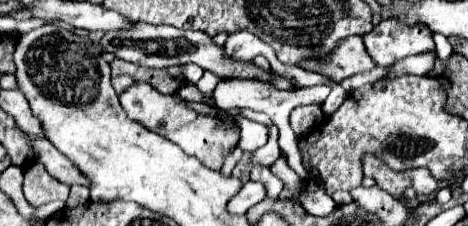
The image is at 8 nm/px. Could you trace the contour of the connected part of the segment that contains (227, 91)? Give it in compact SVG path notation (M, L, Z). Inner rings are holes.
M221 80L213 92L215 104L221 110L229 108L251 108L255 112L265 112L271 122L279 128L279 148L283 156L287 158L287 164L305 180L309 172L301 164L301 150L297 144L297 134L293 132L289 124L289 114L297 106L307 106L307 104L323 104L325 98L329 96L329 86L311 86L311 88L293 88L293 90L277 90L269 82L259 82L259 80Z

